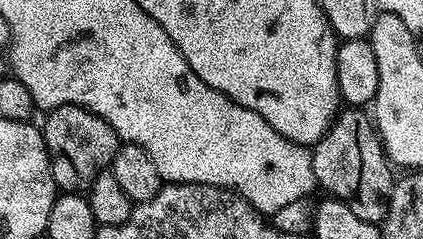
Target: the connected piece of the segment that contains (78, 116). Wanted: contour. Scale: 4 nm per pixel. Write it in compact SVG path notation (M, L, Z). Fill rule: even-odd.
M61 105L45 114L42 138L50 156L50 174L62 193L85 194L98 173L109 170L120 144L118 133L100 115L79 105Z

